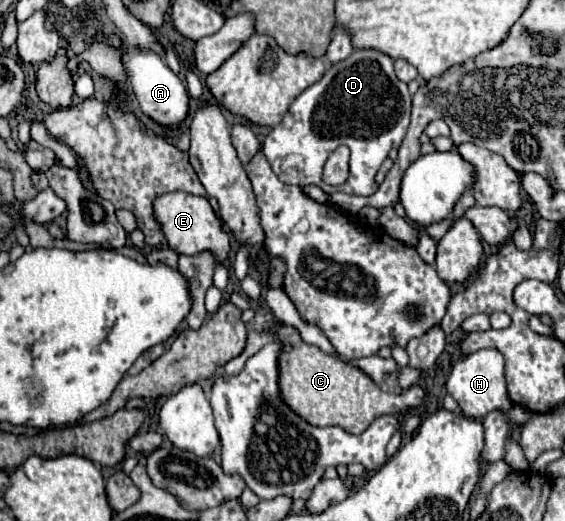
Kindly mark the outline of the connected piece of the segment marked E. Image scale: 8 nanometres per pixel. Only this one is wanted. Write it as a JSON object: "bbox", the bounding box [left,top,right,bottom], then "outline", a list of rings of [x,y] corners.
{"bbox":[154,191,230,261],"outline":[[[172,191],[154,199],[154,217],[160,225],[170,249],[182,255],[196,255],[196,251],[212,251],[216,259],[224,261],[230,251],[230,237],[220,217],[212,211],[206,197],[196,197],[184,191]]]}

